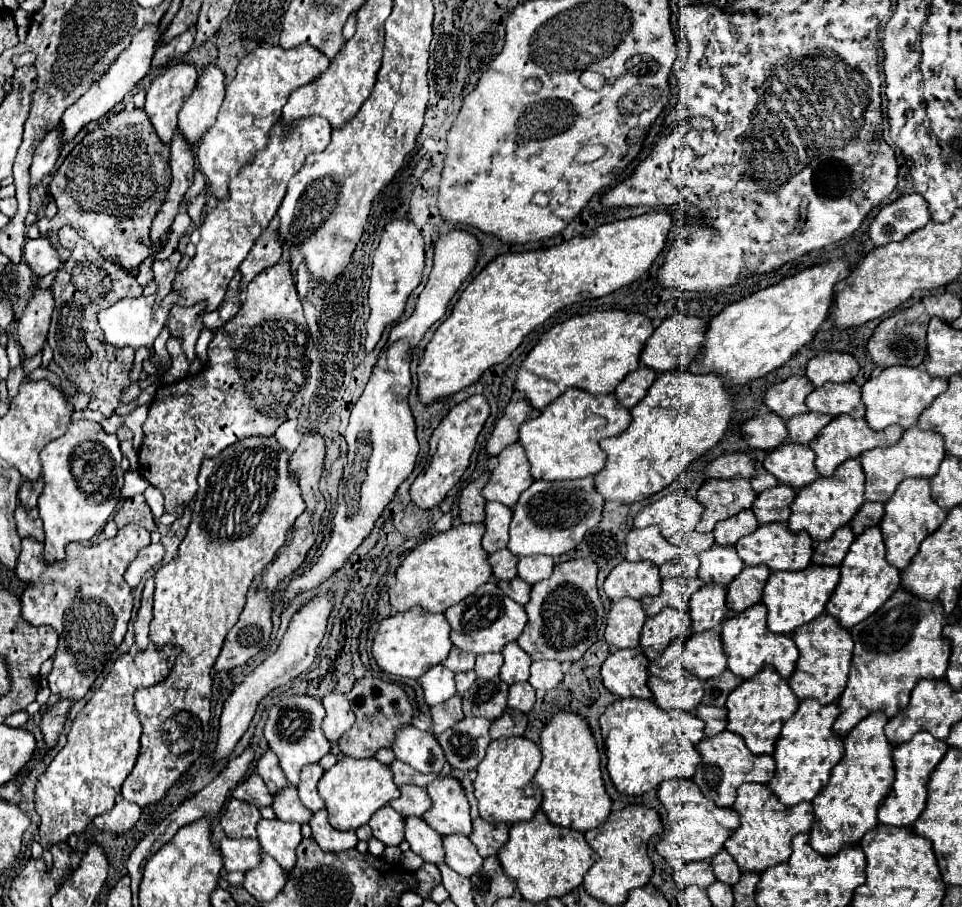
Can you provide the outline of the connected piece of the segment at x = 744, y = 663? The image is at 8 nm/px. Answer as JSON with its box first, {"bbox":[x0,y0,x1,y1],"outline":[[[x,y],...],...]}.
{"bbox":[721,603,799,679],"outline":[[[757,603],[741,613],[737,613],[735,617],[727,619],[721,631],[723,637],[723,645],[725,645],[725,653],[727,653],[727,667],[743,677],[743,679],[751,679],[755,673],[759,673],[765,665],[773,665],[781,677],[789,679],[797,667],[797,659],[799,659],[799,649],[793,643],[793,639],[789,635],[773,635],[767,627],[767,611],[763,603]]]}

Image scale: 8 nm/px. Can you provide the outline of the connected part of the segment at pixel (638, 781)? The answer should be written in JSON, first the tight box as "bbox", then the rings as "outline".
{"bbox":[599,699,705,795],"outline":[[[617,699],[599,721],[607,753],[607,771],[619,793],[641,795],[665,779],[691,779],[701,761],[695,747],[705,737],[705,723],[693,713],[661,711],[651,699]]]}

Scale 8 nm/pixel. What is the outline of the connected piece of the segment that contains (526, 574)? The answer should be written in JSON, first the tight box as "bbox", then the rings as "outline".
{"bbox":[517,555,553,585],"outline":[[[531,555],[531,557],[521,557],[517,563],[519,577],[531,585],[547,579],[553,571],[553,557],[549,555]]]}

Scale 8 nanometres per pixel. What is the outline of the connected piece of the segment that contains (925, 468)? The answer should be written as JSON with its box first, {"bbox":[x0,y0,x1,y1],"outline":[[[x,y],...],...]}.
{"bbox":[861,427,945,501],"outline":[[[911,427],[903,433],[903,437],[885,449],[871,449],[861,455],[861,465],[867,475],[865,499],[867,501],[889,501],[895,493],[897,485],[907,477],[933,477],[939,469],[939,463],[945,457],[945,441],[935,431],[921,431],[919,427]]]}

